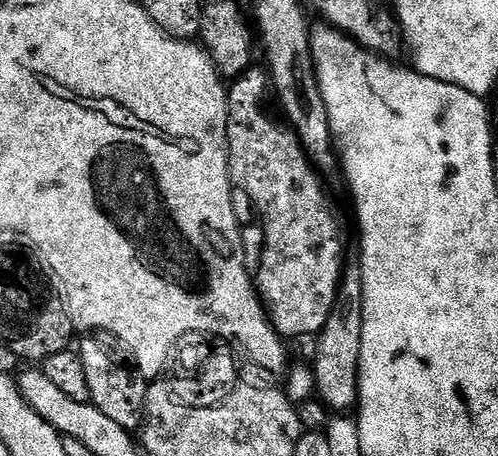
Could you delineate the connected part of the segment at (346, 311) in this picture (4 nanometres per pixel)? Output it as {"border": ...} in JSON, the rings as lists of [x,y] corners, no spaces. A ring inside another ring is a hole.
{"border":[[[353,273],[353,275],[346,274],[341,281],[341,289],[337,292],[337,306],[333,308],[333,311],[327,317],[327,325],[323,325],[321,334],[316,336],[315,343],[317,348],[313,351],[313,359],[311,358],[311,366],[313,369],[313,376],[315,377],[315,385],[317,386],[315,395],[319,400],[322,399],[327,406],[330,407],[330,412],[333,413],[349,413],[357,406],[357,394],[359,393],[359,349],[361,348],[361,342],[363,341],[363,313],[361,312],[361,298],[363,297],[363,289],[361,288],[361,276],[360,274]]]}

